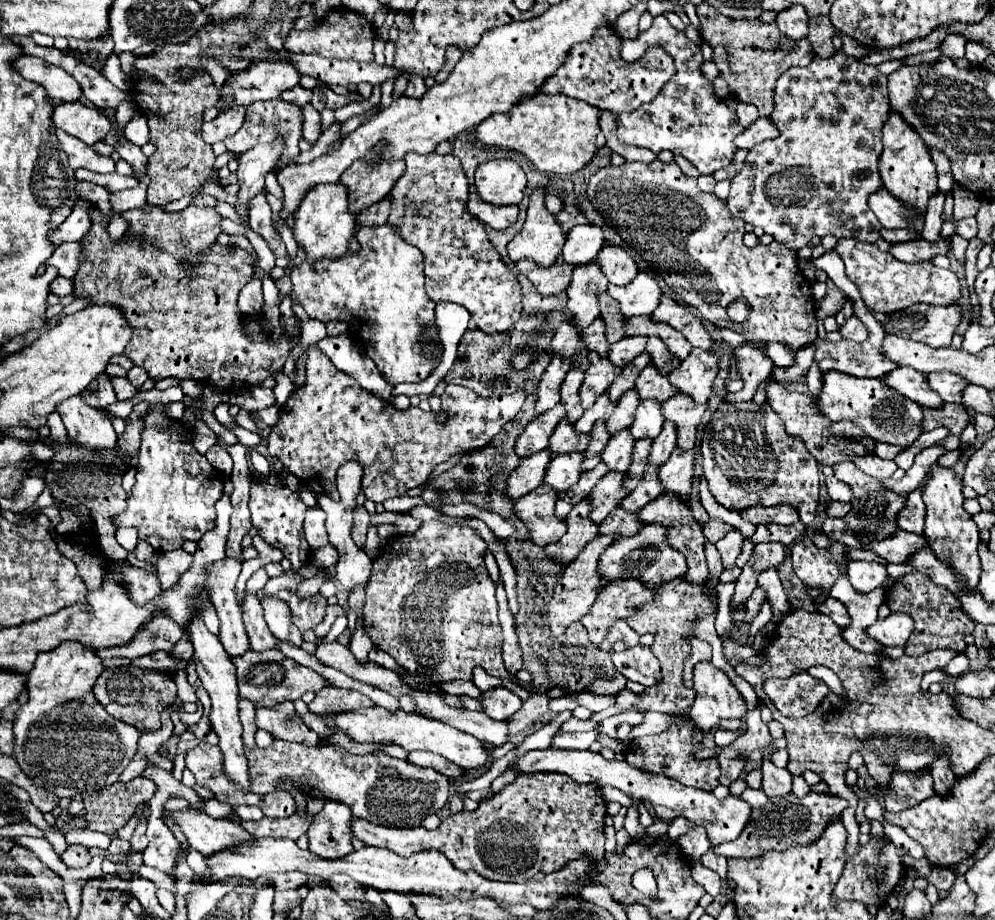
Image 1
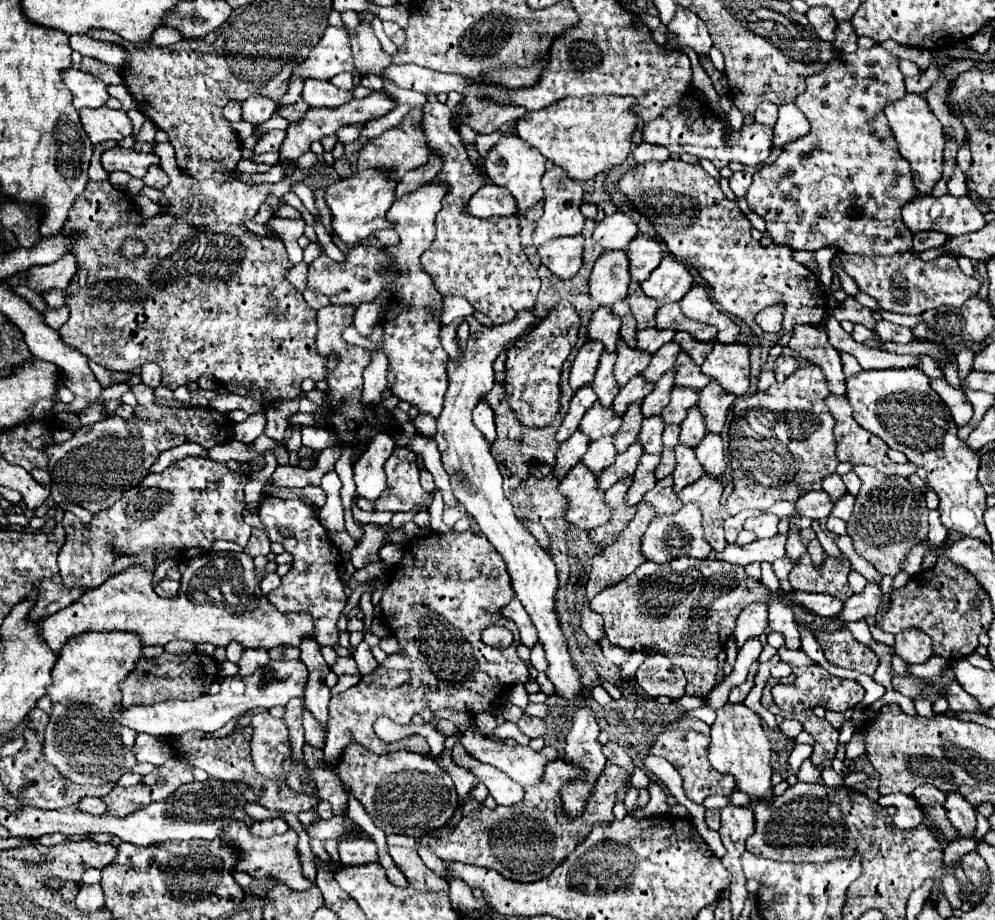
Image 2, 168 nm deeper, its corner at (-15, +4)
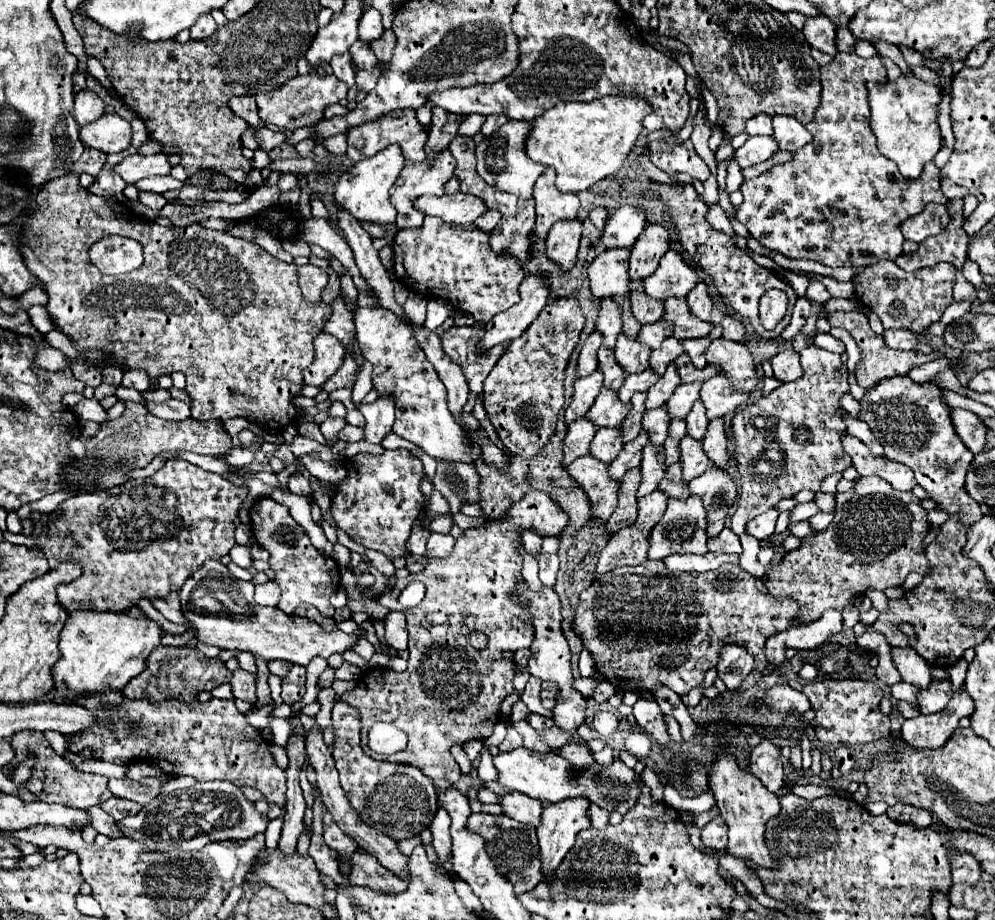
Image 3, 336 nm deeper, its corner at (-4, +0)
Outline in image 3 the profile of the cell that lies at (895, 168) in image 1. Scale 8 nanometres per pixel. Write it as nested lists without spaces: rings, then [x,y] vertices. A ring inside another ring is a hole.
[[[901,74],[893,82],[885,80],[885,84],[869,82],[867,98],[871,106],[871,130],[877,136],[879,152],[899,166],[903,178],[919,178],[923,166],[935,158],[941,148],[941,130],[937,122],[941,102],[939,86],[923,82],[913,74]]]

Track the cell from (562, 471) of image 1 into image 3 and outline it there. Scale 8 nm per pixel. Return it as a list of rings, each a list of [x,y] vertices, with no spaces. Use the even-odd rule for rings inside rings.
[[[599,428],[591,442],[589,454],[601,462],[613,462],[621,448],[623,448],[621,428]]]

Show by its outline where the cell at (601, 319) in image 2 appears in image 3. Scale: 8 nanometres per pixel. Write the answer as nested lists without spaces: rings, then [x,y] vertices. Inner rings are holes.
[[[603,298],[601,300],[601,310],[599,310],[599,320],[597,320],[597,330],[603,334],[603,346],[613,348],[617,336],[623,330],[623,320],[621,320],[621,308],[613,298]]]

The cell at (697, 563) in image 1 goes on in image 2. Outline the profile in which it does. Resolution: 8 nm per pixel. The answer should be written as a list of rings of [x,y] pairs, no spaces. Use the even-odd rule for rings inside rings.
[[[702,476],[700,480],[688,484],[680,494],[678,500],[682,504],[696,504],[702,510],[702,524],[704,524],[704,538],[714,552],[722,552],[726,546],[724,528],[722,528],[722,512],[720,512],[720,496],[722,496],[722,482],[720,478]]]

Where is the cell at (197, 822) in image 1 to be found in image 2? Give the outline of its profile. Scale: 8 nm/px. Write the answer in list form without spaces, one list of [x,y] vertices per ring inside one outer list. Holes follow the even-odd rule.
[[[234,820],[222,828],[220,836],[226,838],[238,850],[238,862],[234,866],[236,870],[242,870],[258,880],[266,878],[266,876],[274,876],[280,882],[288,884],[292,890],[306,890],[312,886],[302,876],[302,870],[300,870],[300,860],[298,860],[298,850],[296,850],[298,836],[294,830],[288,830],[286,834],[272,836],[272,838],[258,838],[258,836],[252,836],[248,824],[240,824],[240,820]]]

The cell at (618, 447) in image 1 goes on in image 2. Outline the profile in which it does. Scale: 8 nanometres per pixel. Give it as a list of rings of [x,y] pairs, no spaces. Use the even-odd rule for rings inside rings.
[[[652,416],[652,418],[642,420],[642,428],[640,428],[636,440],[640,440],[640,444],[644,444],[646,454],[660,454],[662,430],[664,430],[664,424],[662,424],[660,416]]]

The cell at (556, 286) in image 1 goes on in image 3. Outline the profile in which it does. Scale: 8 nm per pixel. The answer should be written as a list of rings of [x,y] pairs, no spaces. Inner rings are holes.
[[[579,218],[559,220],[557,224],[553,224],[545,240],[547,256],[561,268],[573,268],[573,264],[577,262],[581,232],[583,232],[583,222]]]

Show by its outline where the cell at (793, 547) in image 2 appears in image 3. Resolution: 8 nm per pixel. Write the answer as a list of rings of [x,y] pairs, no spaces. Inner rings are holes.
[[[803,502],[803,504],[797,504],[793,510],[791,510],[791,522],[799,522],[799,520],[807,520],[811,518],[813,514],[817,514],[819,508],[815,502]]]

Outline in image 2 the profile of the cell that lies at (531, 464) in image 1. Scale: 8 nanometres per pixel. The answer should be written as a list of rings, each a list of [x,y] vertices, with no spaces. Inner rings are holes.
[[[574,432],[568,440],[564,440],[560,446],[558,446],[558,452],[556,452],[556,464],[554,464],[554,476],[558,480],[562,480],[566,476],[566,472],[580,462],[580,458],[584,456],[588,448],[588,438],[582,434],[582,432]]]

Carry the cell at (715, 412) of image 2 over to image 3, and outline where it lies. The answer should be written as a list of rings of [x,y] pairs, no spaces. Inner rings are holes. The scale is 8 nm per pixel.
[[[725,374],[713,376],[707,380],[701,388],[701,400],[705,402],[707,408],[707,418],[719,418],[727,416],[739,408],[743,408],[749,400],[749,392],[737,392],[733,390],[733,384]]]

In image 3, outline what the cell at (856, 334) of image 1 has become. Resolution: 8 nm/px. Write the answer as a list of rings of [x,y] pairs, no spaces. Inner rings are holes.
[[[885,330],[883,338],[895,350],[913,350],[919,344],[919,338],[909,330]]]

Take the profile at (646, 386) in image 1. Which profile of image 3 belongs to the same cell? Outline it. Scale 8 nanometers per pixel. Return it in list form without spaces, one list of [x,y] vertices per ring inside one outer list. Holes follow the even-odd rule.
[[[681,354],[681,356],[675,360],[675,366],[677,366],[679,376],[681,376],[683,382],[695,382],[695,380],[705,382],[705,380],[721,374],[721,368],[717,368],[717,366],[713,366],[713,364],[707,364],[705,368],[695,368],[693,362],[691,362],[691,358],[689,358],[687,354]]]

